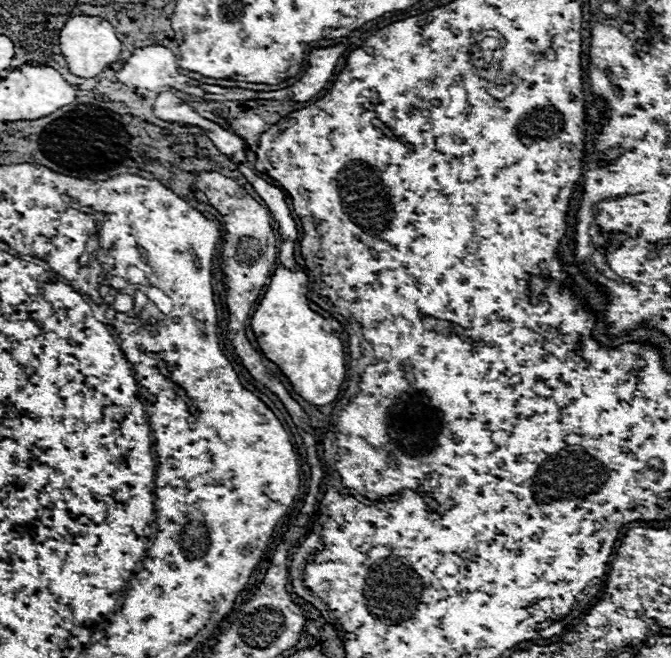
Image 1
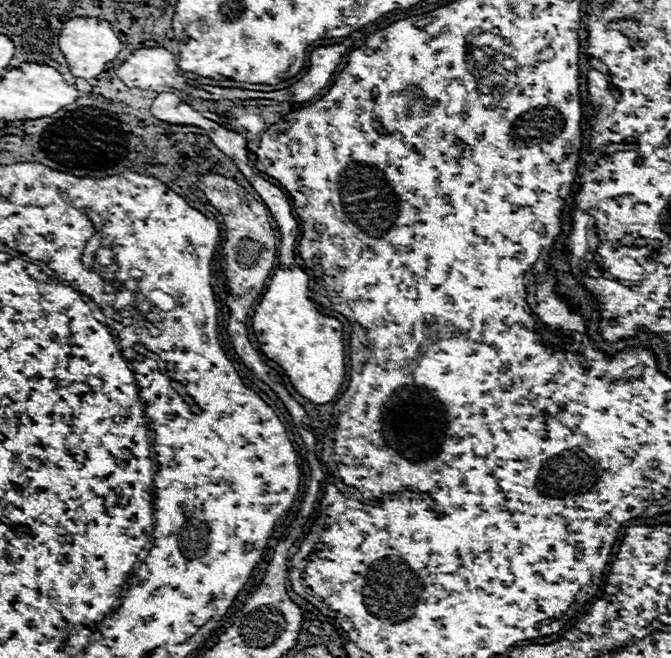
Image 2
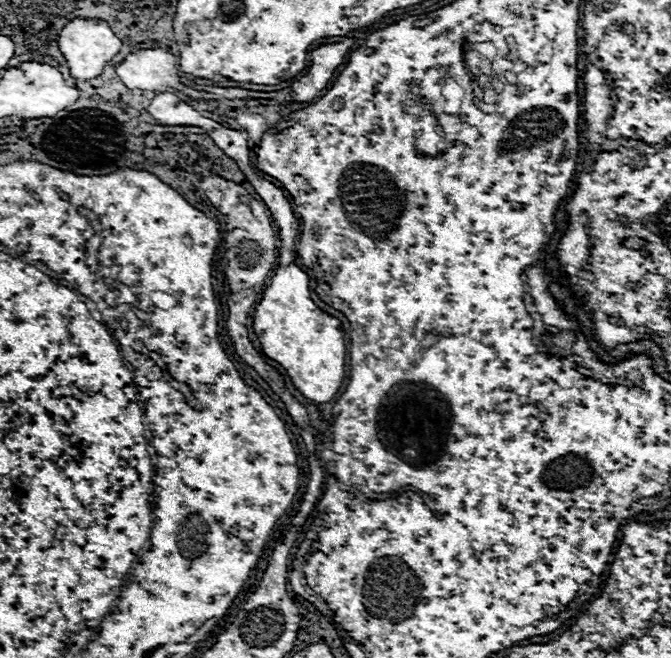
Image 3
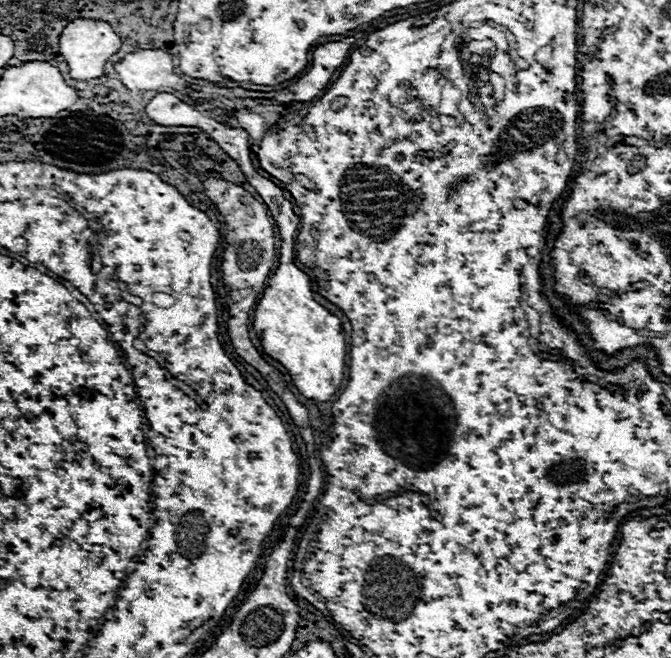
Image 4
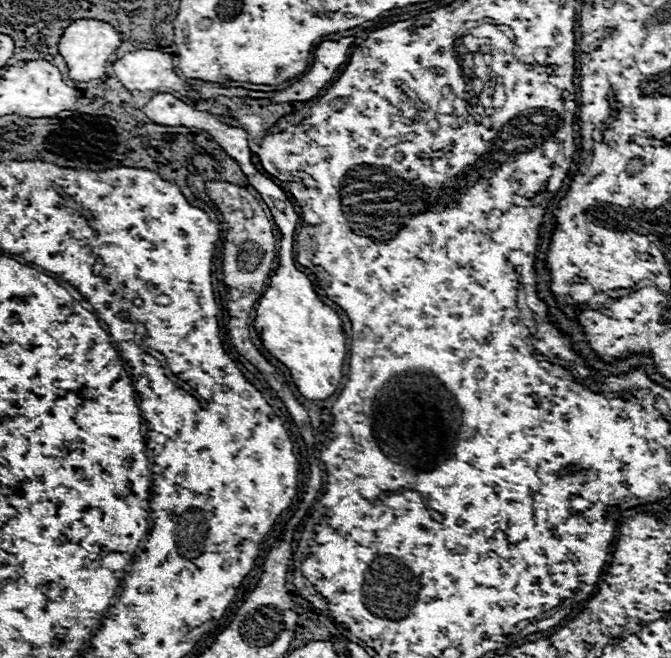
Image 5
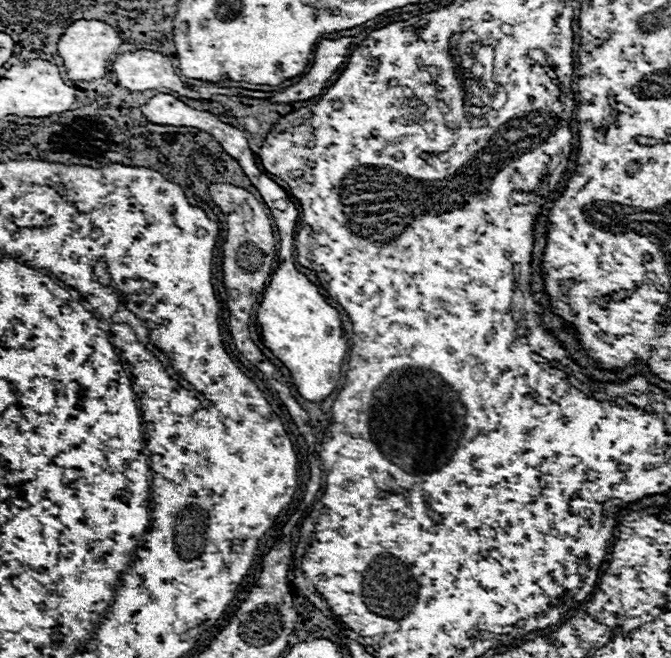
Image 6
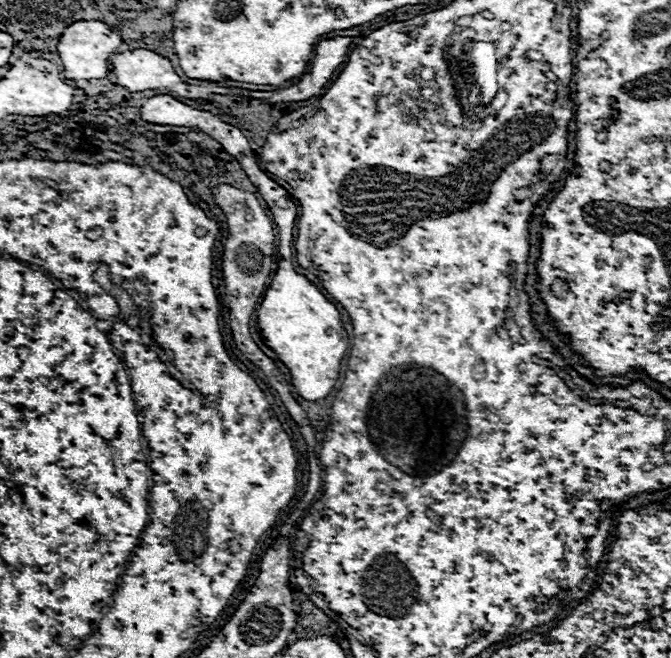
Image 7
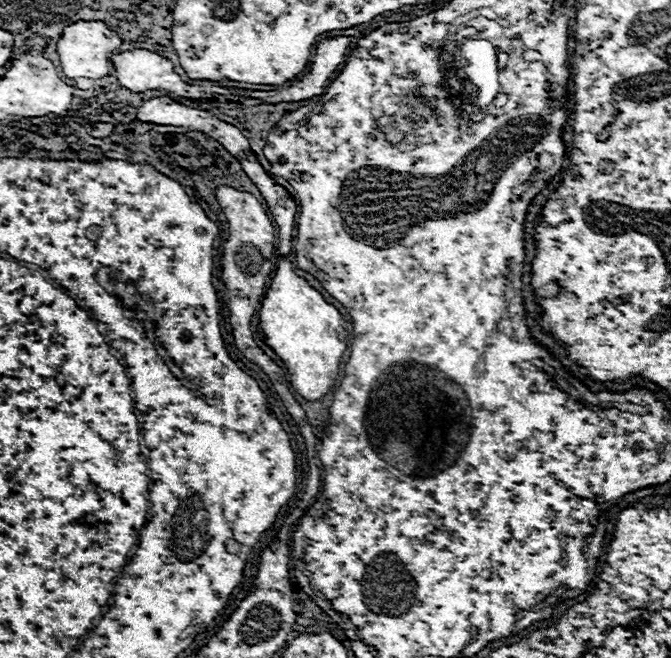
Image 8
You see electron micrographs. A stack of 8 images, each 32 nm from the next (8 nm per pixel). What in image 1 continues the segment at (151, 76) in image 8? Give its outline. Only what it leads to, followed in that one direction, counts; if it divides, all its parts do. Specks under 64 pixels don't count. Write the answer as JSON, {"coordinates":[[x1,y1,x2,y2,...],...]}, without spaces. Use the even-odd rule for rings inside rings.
{"coordinates":[[146,46,134,50,126,64,116,72,116,78,122,84,154,92,162,86,174,88,180,76,176,56,164,46]]}

